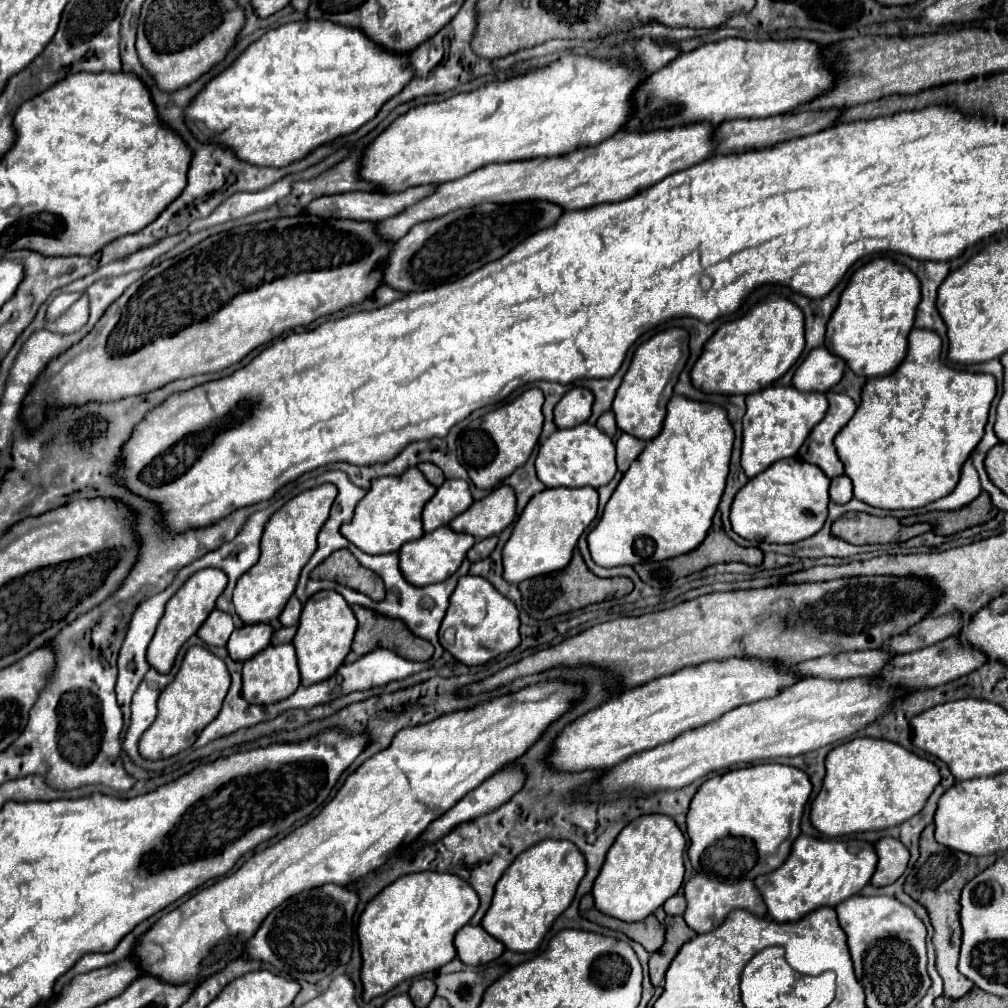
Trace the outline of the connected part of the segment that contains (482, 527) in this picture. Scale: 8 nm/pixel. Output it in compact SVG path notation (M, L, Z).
M506 484L494 488L486 498L474 502L466 512L450 522L456 532L472 534L474 538L498 536L516 516L516 496Z

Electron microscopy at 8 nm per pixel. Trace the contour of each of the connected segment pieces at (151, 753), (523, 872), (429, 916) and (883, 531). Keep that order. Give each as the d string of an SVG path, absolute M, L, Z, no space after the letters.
M192 646L180 666L180 672L160 692L158 700L158 716L148 732L140 738L140 754L150 760L168 758L174 756L186 748L190 748L196 742L196 736L218 716L222 700L230 688L230 674L226 664L204 650L202 646Z
M542 840L520 854L504 872L482 928L512 952L536 952L554 920L570 906L580 880L586 874L586 860L570 840Z
M420 872L398 878L370 900L358 922L362 950L364 1002L382 996L400 982L436 972L456 958L454 936L470 922L480 906L476 890L460 876L440 872Z
M846 512L832 524L832 534L850 544L886 544L904 542L932 530L932 524L904 526L894 516L870 516L866 512Z

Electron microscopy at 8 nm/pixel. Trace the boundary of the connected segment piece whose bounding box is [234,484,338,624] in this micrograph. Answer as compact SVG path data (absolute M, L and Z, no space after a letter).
M322 484L294 496L270 516L260 542L260 560L244 576L240 576L234 588L234 606L244 624L270 622L280 616L284 604L296 590L304 564L316 552L316 536L330 516L330 506L336 494L338 488L334 484Z

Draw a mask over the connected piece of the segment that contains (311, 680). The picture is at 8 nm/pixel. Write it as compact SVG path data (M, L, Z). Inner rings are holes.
M322 590L308 598L304 604L300 626L294 636L294 648L298 656L298 668L302 674L302 686L312 686L316 682L326 680L336 672L336 668L344 662L350 652L350 644L356 632L356 618L348 606L348 602L334 590Z

